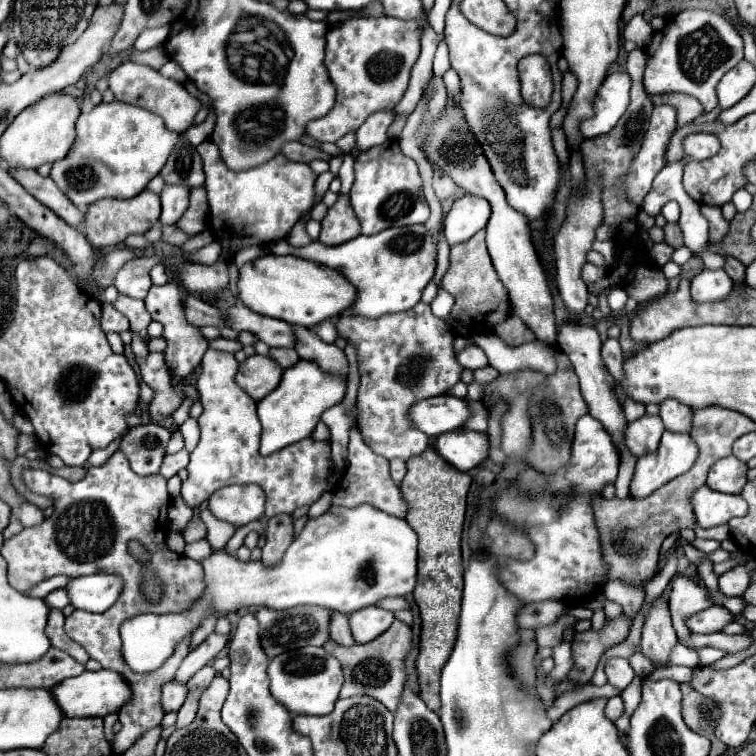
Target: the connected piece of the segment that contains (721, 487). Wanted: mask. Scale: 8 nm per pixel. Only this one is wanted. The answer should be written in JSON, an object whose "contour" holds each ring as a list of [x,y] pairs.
{"contour":[[[735,456],[715,462],[707,478],[709,488],[725,494],[741,494],[745,484],[747,484],[747,464],[737,460]]]}

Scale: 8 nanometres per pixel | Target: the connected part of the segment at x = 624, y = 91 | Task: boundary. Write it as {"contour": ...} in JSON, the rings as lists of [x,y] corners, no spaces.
{"contour":[[[613,72],[609,74],[607,82],[597,92],[595,98],[595,116],[581,124],[581,132],[585,138],[595,138],[609,132],[617,120],[625,114],[629,104],[629,88],[631,76],[627,72]]]}

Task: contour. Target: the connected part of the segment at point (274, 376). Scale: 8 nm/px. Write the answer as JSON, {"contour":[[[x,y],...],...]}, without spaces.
{"contour":[[[253,354],[239,366],[235,382],[255,402],[259,402],[259,400],[263,400],[269,392],[273,392],[279,386],[281,374],[283,374],[283,368],[277,366],[271,358]]]}

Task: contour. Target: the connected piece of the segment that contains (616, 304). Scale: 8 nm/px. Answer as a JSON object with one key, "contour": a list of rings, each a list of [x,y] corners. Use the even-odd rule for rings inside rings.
{"contour":[[[615,286],[613,290],[607,290],[607,302],[609,302],[613,312],[621,312],[625,308],[625,304],[627,304],[625,290],[621,286]]]}

